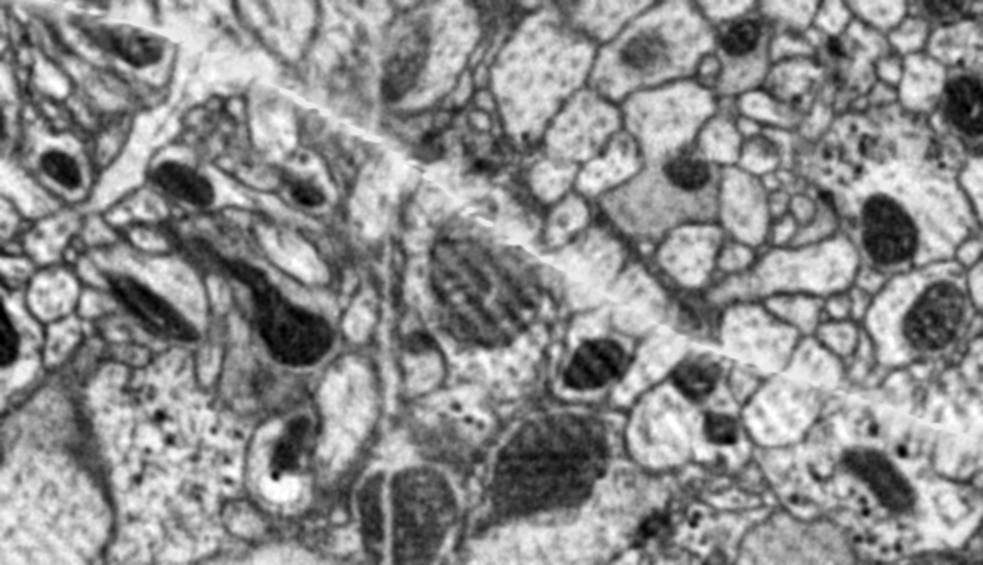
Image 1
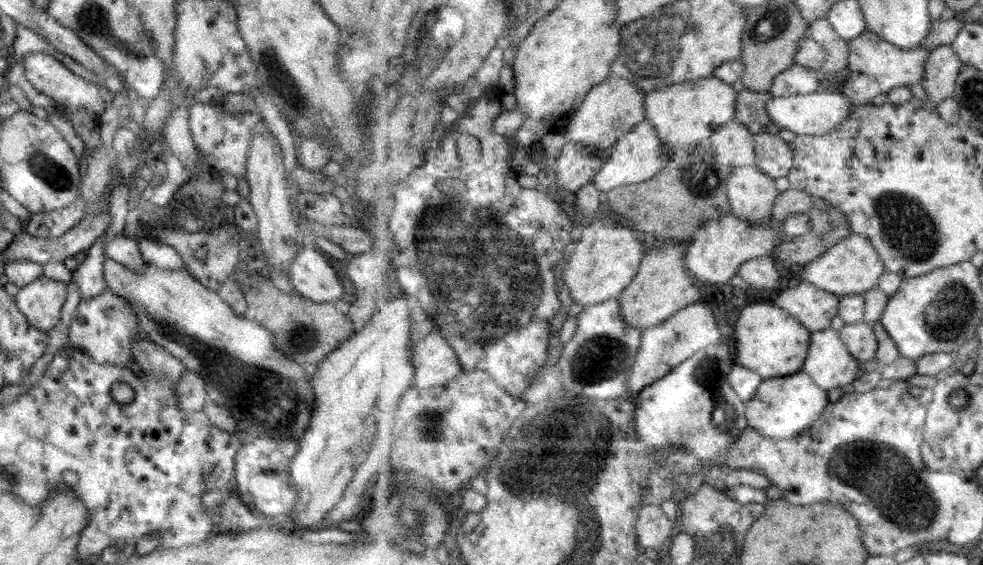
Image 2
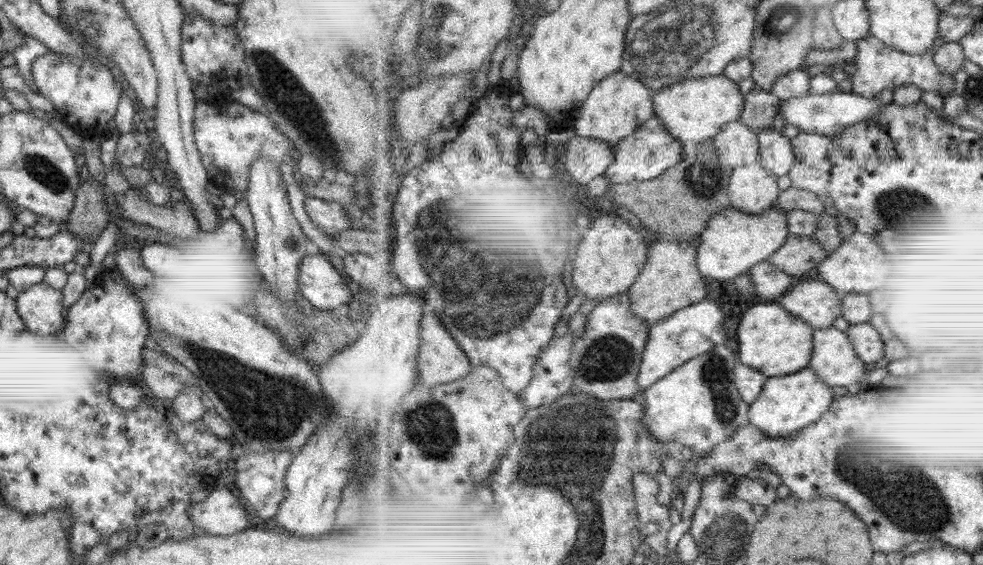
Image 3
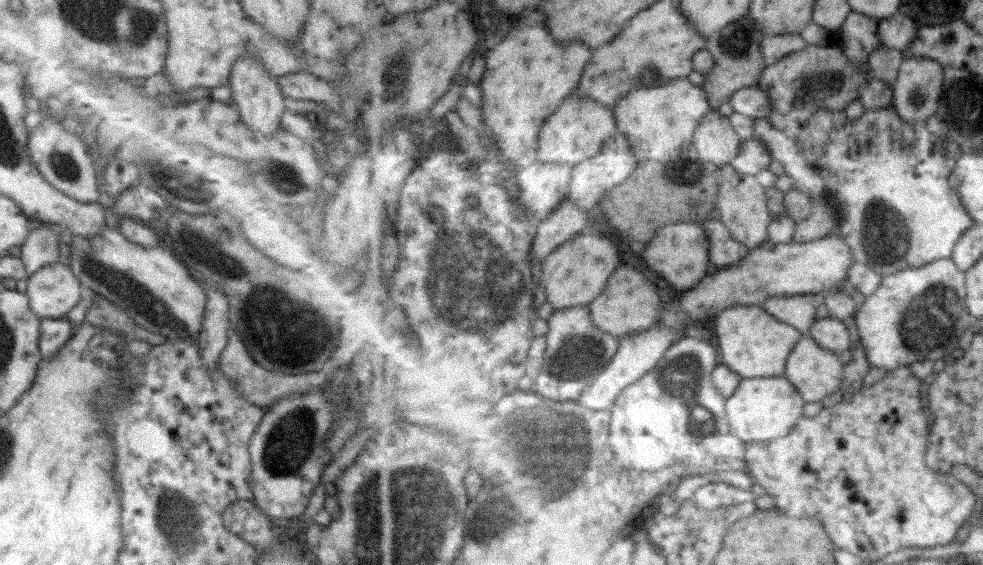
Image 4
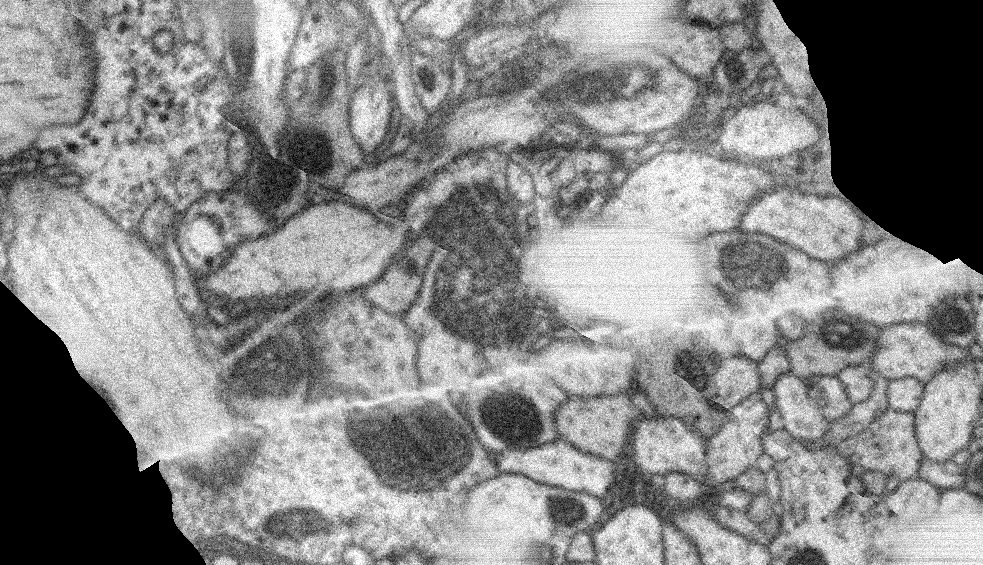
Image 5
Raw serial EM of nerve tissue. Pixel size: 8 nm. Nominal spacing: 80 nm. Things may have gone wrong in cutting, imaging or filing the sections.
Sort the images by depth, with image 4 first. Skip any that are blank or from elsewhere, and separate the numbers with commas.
4, 1, 5, 2, 3

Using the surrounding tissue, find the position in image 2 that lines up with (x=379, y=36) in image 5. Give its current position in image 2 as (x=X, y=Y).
(x=246, y=212)

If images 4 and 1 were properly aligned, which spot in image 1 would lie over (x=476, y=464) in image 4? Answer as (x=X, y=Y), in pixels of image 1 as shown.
(x=474, y=465)

